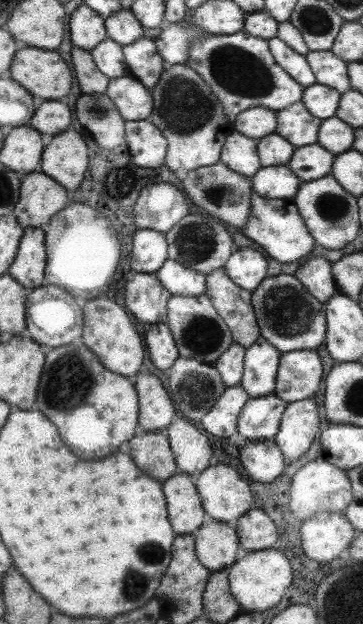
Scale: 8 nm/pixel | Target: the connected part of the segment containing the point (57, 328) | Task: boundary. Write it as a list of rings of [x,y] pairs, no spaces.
[[[40,286],[40,288],[36,288],[36,290],[30,290],[25,296],[25,335],[35,344],[64,346],[64,344],[70,344],[74,338],[78,338],[80,332],[82,332],[83,316],[81,308],[78,308],[78,306],[72,302],[72,298],[70,298],[70,302],[68,302],[68,300],[62,300],[58,294],[66,294],[66,292],[60,292],[60,290],[54,288],[54,286]]]

